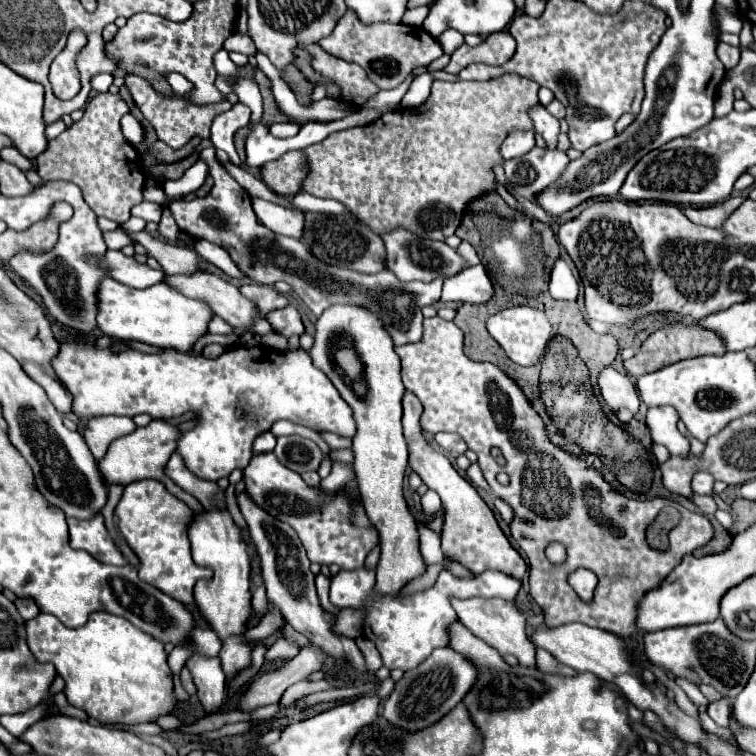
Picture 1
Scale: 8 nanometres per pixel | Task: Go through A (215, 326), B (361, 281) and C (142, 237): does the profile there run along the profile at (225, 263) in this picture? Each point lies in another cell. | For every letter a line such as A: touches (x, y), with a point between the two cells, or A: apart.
A: apart
B: touches (226, 251)
C: touches (195, 252)

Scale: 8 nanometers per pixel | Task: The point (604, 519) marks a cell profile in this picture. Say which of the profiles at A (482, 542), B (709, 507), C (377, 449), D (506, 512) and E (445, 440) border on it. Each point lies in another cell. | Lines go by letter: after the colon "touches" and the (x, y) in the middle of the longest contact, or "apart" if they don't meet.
A: touches (422, 406)
B: touches (701, 512)
C: touches (399, 368)
D: touches (509, 505)
E: touches (454, 433)

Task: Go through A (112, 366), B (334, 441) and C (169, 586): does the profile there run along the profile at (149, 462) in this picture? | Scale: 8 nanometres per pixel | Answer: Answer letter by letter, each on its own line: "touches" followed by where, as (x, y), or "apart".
A: touches (175, 442)
B: apart
C: touches (166, 489)

